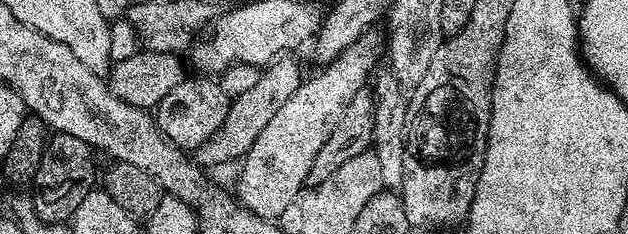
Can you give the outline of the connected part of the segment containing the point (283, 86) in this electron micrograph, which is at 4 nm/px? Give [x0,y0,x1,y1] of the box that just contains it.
[195,57,303,168]

